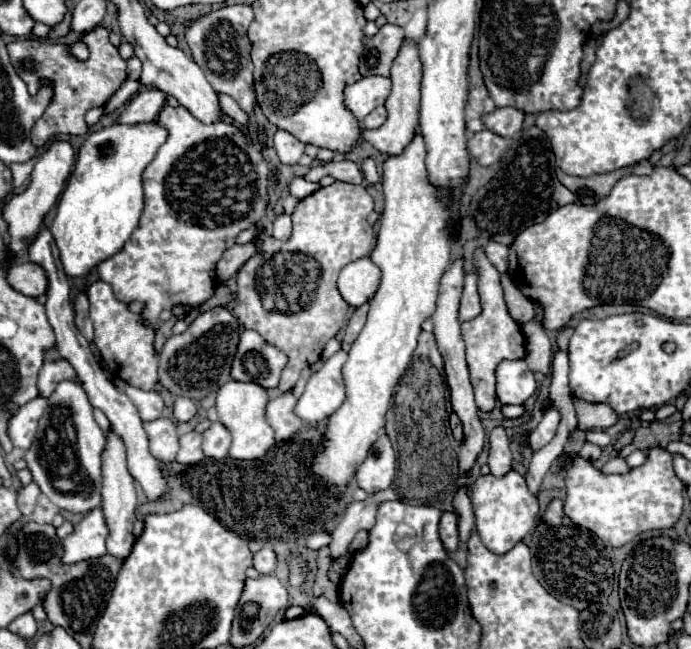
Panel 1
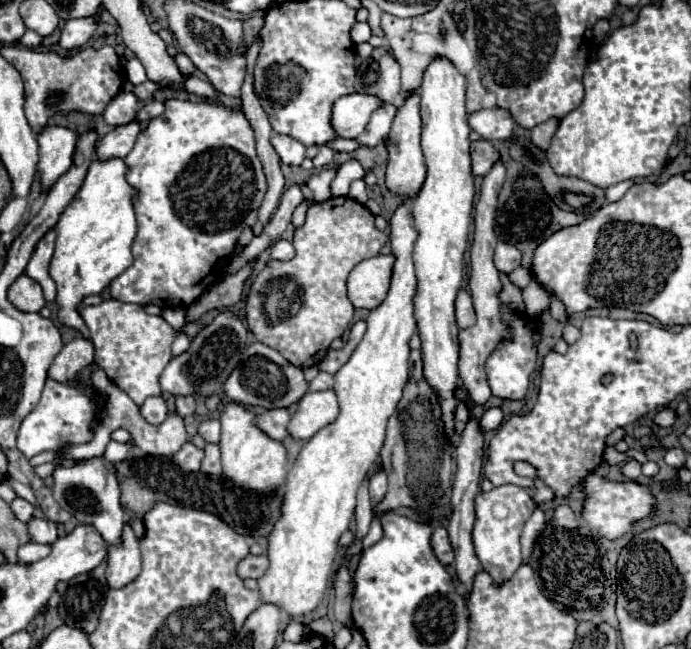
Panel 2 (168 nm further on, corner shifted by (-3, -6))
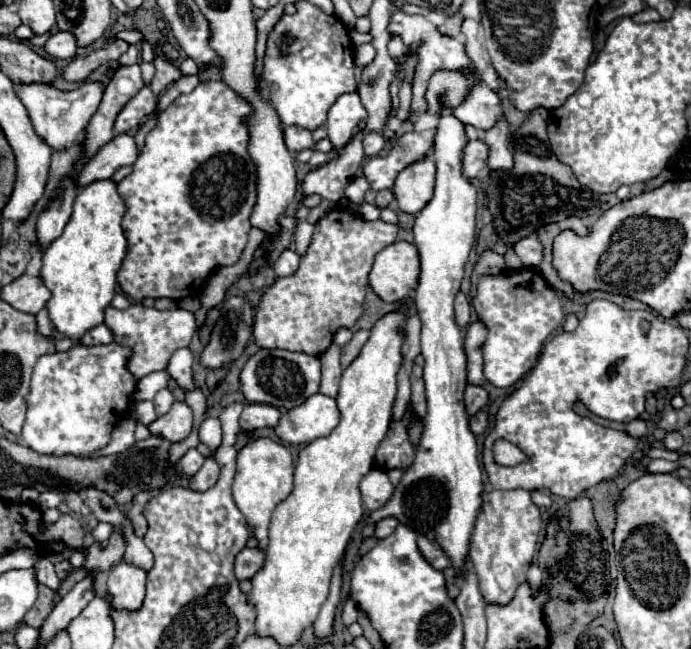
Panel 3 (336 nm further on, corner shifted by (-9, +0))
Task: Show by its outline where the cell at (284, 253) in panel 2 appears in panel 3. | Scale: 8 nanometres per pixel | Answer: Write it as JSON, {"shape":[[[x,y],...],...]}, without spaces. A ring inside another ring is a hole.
{"shape":[[[284,249],[272,267],[278,277],[284,277],[284,275],[294,273],[298,269],[298,261],[300,261],[300,255],[294,249]]]}

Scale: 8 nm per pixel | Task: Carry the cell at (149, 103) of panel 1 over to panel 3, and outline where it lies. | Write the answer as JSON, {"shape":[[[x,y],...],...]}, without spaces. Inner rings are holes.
{"shape":[[[130,133],[116,135],[106,147],[102,147],[84,167],[84,171],[78,177],[78,185],[84,187],[92,181],[108,179],[112,177],[120,167],[132,165],[138,157],[138,147],[136,141]]]}

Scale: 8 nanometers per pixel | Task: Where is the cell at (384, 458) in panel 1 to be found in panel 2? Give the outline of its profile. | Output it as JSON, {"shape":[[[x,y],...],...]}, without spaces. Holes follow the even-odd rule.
{"shape":[[[380,471],[378,475],[374,475],[370,479],[370,503],[372,503],[372,507],[376,507],[384,499],[386,485],[388,485],[388,479],[386,479],[384,471]]]}

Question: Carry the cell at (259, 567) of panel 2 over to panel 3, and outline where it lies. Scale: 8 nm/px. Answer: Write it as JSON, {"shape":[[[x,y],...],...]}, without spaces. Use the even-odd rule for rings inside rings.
{"shape":[[[242,549],[236,557],[236,565],[234,565],[234,571],[236,571],[236,577],[242,581],[242,579],[252,579],[262,567],[264,567],[264,561],[266,561],[266,555],[262,549]]]}

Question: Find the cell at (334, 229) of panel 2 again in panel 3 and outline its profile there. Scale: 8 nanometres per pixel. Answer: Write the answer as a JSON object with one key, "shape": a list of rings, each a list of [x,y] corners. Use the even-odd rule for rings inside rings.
{"shape":[[[336,205],[318,223],[296,273],[276,277],[264,291],[254,317],[254,339],[262,349],[286,349],[322,355],[340,327],[352,329],[362,315],[368,273],[374,255],[396,241],[398,225],[364,221],[348,207]]]}

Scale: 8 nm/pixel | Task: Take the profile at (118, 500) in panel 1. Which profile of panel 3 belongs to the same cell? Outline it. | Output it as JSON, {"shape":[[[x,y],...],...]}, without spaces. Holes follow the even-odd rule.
{"shape":[[[120,561],[108,573],[108,591],[114,595],[114,607],[138,609],[144,599],[146,571],[138,565]]]}

